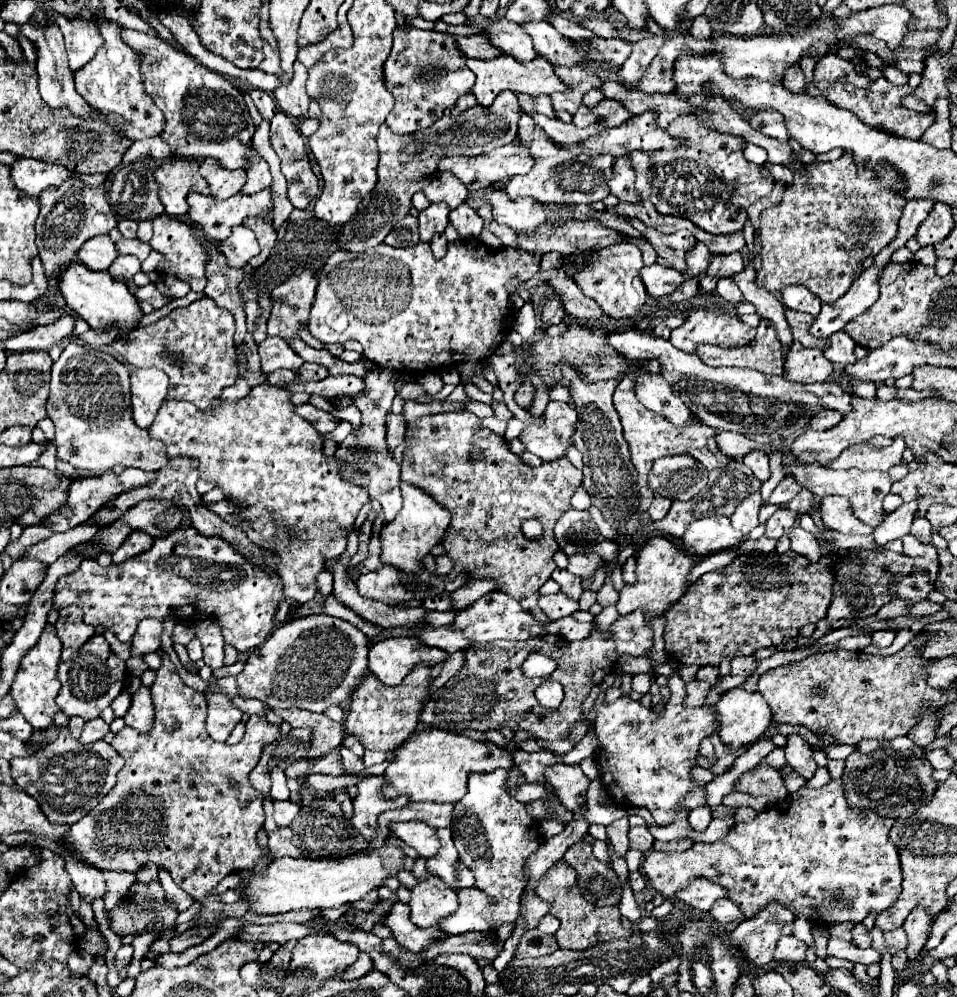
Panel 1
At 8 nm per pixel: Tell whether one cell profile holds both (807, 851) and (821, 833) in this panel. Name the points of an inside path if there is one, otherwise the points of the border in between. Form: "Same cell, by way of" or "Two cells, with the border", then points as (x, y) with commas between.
Same cell, by way of (809, 852)

